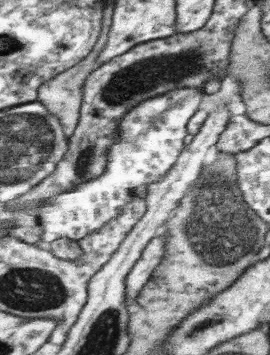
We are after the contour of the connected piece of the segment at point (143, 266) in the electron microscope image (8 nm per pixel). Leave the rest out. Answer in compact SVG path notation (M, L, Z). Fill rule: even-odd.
M165 234L151 238L149 244L143 248L141 258L133 264L131 272L127 274L127 278L125 278L125 294L127 294L129 300L135 298L139 288L149 280L153 268L163 258L163 242L165 242Z

